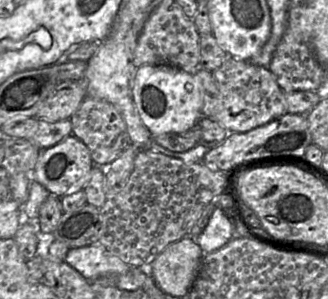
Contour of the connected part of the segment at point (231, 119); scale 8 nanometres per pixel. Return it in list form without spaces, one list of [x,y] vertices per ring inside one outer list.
[[[228,56],[213,75],[220,92],[221,109],[211,119],[230,133],[251,131],[288,113],[285,93],[268,67]]]

